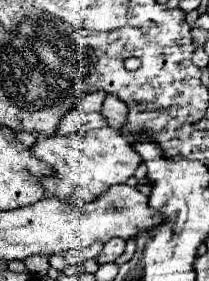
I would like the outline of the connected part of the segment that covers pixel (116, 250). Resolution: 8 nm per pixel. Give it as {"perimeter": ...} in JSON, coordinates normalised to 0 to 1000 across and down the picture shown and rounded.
{"perimeter":[[[531,847],[512,868],[502,868],[502,883],[493,883],[493,897],[474,904],[474,940],[502,940],[502,932],[550,932],[579,904],[589,904],[589,890],[598,890],[598,854],[589,847]]]}

